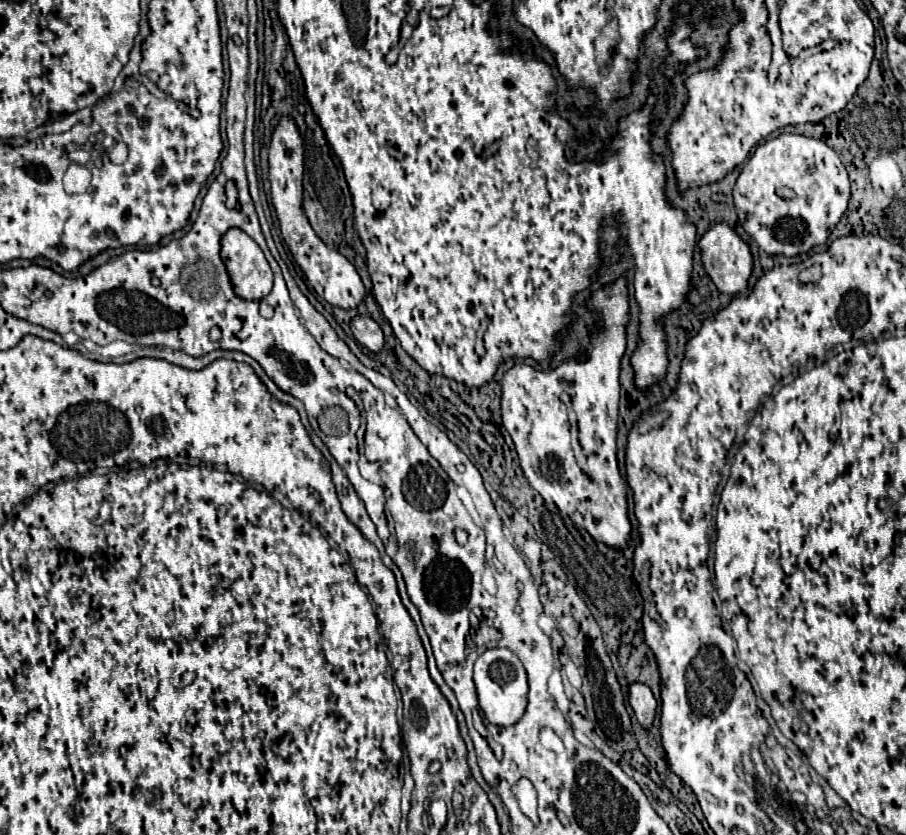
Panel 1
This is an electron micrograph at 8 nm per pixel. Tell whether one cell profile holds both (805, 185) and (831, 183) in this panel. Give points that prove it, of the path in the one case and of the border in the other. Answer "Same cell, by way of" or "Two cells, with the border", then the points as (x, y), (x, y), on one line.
Same cell, by way of (825, 189)

